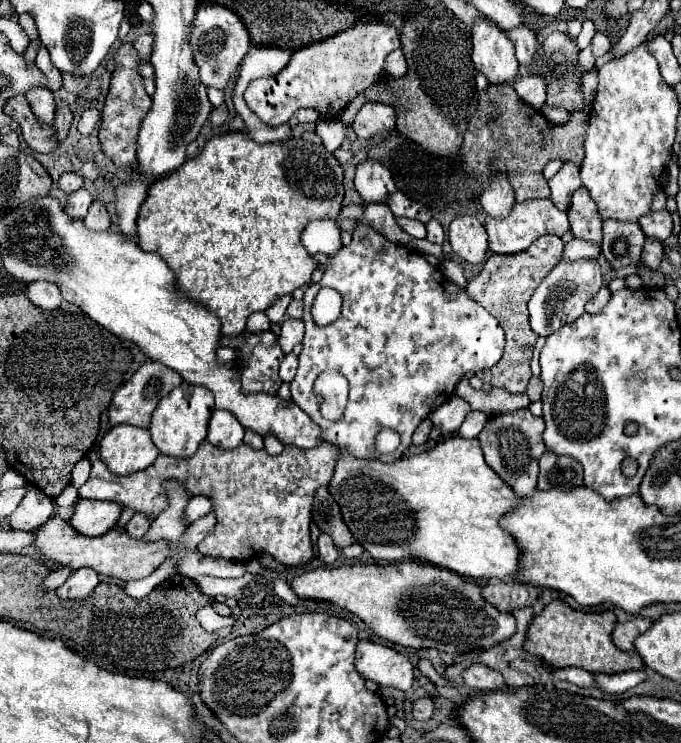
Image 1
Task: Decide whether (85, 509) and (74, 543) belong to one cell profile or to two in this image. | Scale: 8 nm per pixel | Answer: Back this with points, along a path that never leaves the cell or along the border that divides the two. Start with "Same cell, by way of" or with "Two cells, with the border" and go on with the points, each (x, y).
Two cells, with the border (70, 521), (70, 524), (74, 530), (77, 530), (77, 533), (89, 537), (103, 536), (108, 530), (117, 527)

